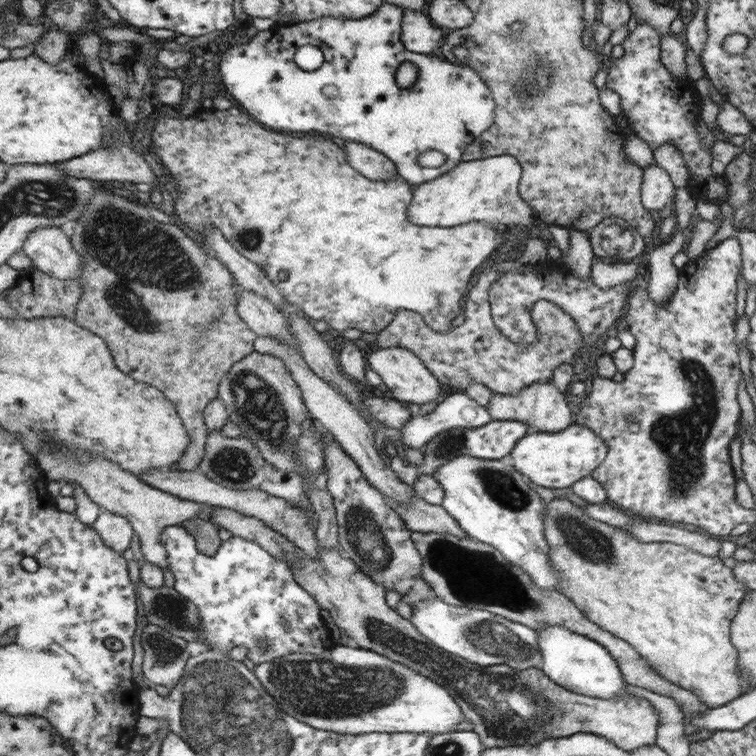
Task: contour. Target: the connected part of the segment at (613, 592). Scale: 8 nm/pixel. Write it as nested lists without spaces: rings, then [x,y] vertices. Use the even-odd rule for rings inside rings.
[[[556,497],[545,503],[543,523],[550,545],[550,565],[560,575],[560,592],[588,620],[629,642],[650,668],[670,684],[689,690],[710,708],[733,701],[753,686],[738,669],[738,653],[730,640],[731,622],[738,606],[750,592],[734,579],[732,569],[719,557],[708,557],[683,545],[638,542],[624,530],[592,518],[568,499]]]

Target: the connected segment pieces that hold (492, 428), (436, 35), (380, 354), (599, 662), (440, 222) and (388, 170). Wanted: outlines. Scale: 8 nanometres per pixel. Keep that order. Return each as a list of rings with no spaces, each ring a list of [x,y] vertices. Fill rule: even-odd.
[[[508,419],[505,421],[490,421],[488,424],[474,428],[449,428],[443,430],[438,436],[430,439],[419,450],[423,453],[424,463],[422,465],[409,466],[400,472],[397,477],[412,485],[416,477],[421,474],[432,475],[433,472],[442,466],[442,463],[448,460],[456,459],[458,455],[470,455],[476,458],[483,459],[501,459],[503,456],[508,456],[514,448],[515,442],[520,440],[524,435],[530,432],[528,425],[516,419]]]
[[[404,8],[402,20],[402,42],[409,51],[431,55],[443,45],[442,29],[436,27],[428,16],[417,10]]]
[[[402,347],[379,348],[367,355],[370,368],[380,375],[394,398],[407,404],[424,404],[435,401],[440,394],[439,380],[424,366],[424,363],[408,349]]]
[[[547,626],[538,630],[538,641],[544,661],[543,674],[558,685],[576,694],[608,700],[614,696],[629,696],[624,676],[621,675],[617,659],[601,643],[585,635],[576,634],[562,626]]]
[[[498,155],[472,161],[449,170],[434,181],[415,186],[414,200],[410,203],[410,222],[418,226],[450,228],[458,224],[482,222],[488,225],[527,226],[535,214],[519,194],[522,171],[514,155]]]
[[[344,140],[343,144],[346,145],[349,161],[354,164],[354,168],[362,170],[362,174],[366,174],[366,178],[388,180],[399,176],[396,164],[371,146],[354,140]]]

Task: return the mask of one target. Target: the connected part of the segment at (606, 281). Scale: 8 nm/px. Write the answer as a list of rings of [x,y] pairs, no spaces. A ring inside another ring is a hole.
[[[598,257],[592,261],[591,280],[600,288],[610,288],[620,283],[632,281],[638,274],[638,265],[628,263],[606,264]]]

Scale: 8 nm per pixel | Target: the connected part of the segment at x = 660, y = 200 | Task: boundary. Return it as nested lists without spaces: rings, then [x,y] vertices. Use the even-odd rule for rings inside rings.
[[[656,161],[643,169],[645,181],[642,182],[642,202],[646,209],[661,211],[668,202],[674,200],[674,184],[670,175]]]

